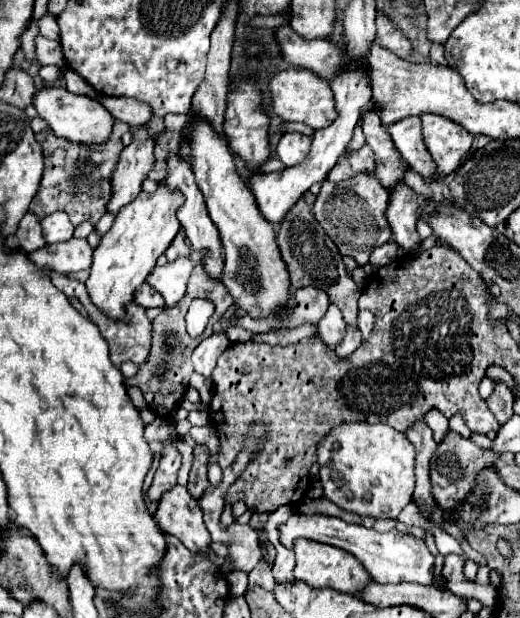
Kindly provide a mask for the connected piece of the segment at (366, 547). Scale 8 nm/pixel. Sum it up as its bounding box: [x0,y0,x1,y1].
[279,513,447,589]

